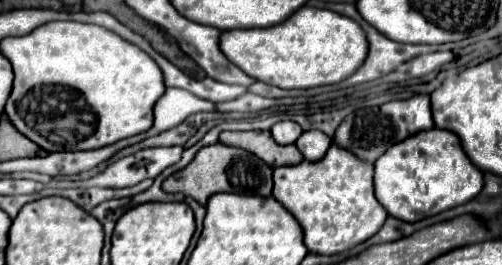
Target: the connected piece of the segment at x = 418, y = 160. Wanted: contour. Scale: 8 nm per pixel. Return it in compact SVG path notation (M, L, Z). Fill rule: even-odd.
M423 130L391 146L375 164L375 196L389 216L417 222L473 200L483 188L483 172L471 164L459 136L449 130Z

